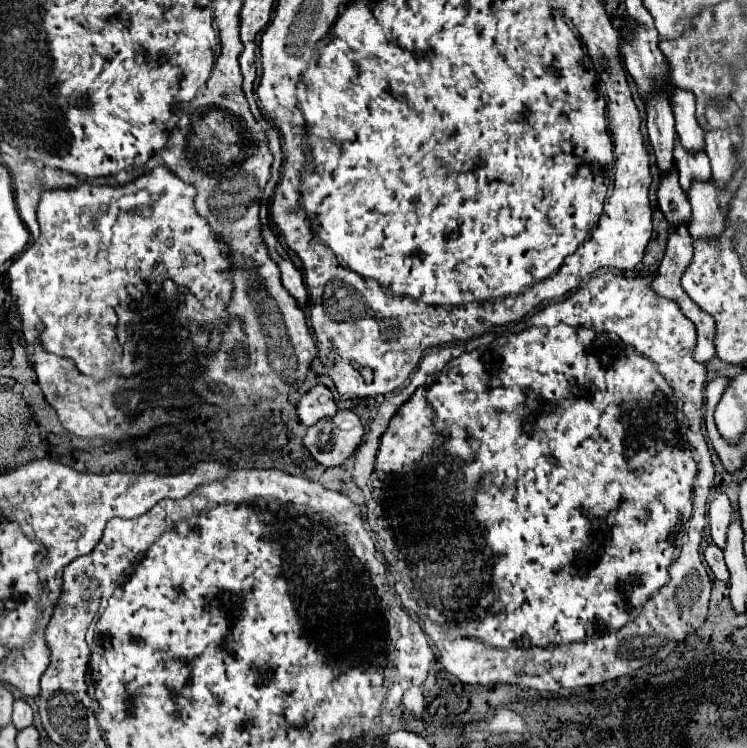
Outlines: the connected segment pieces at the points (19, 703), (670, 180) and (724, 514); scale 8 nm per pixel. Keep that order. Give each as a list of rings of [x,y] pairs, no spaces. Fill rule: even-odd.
[[[17,698],[17,700],[13,702],[13,724],[15,724],[17,730],[25,728],[27,724],[33,724],[33,710],[31,710],[31,706],[29,706],[25,700],[21,700],[21,698]]]
[[[671,168],[661,176],[659,188],[657,188],[657,202],[663,214],[667,216],[669,224],[687,224],[687,196],[683,196],[683,188],[679,184],[679,172]]]
[[[717,492],[709,504],[709,526],[711,526],[711,538],[719,548],[723,548],[725,544],[727,520],[731,520],[731,502],[725,492]]]

